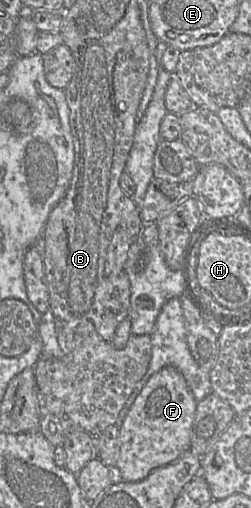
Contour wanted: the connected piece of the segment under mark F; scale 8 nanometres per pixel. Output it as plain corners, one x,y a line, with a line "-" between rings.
166,366
153,374
130,407
119,429
119,458
115,467
123,481
138,482
154,470
177,461
189,450
191,429
197,401
183,375
174,367

